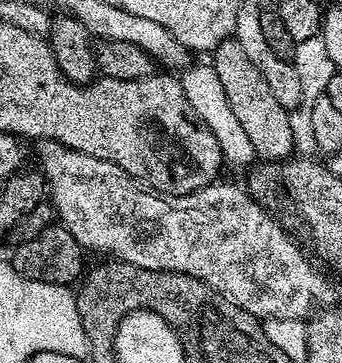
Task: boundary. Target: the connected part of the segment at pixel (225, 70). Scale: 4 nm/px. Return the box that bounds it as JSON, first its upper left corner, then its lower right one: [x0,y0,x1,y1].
[211,37,294,161]

